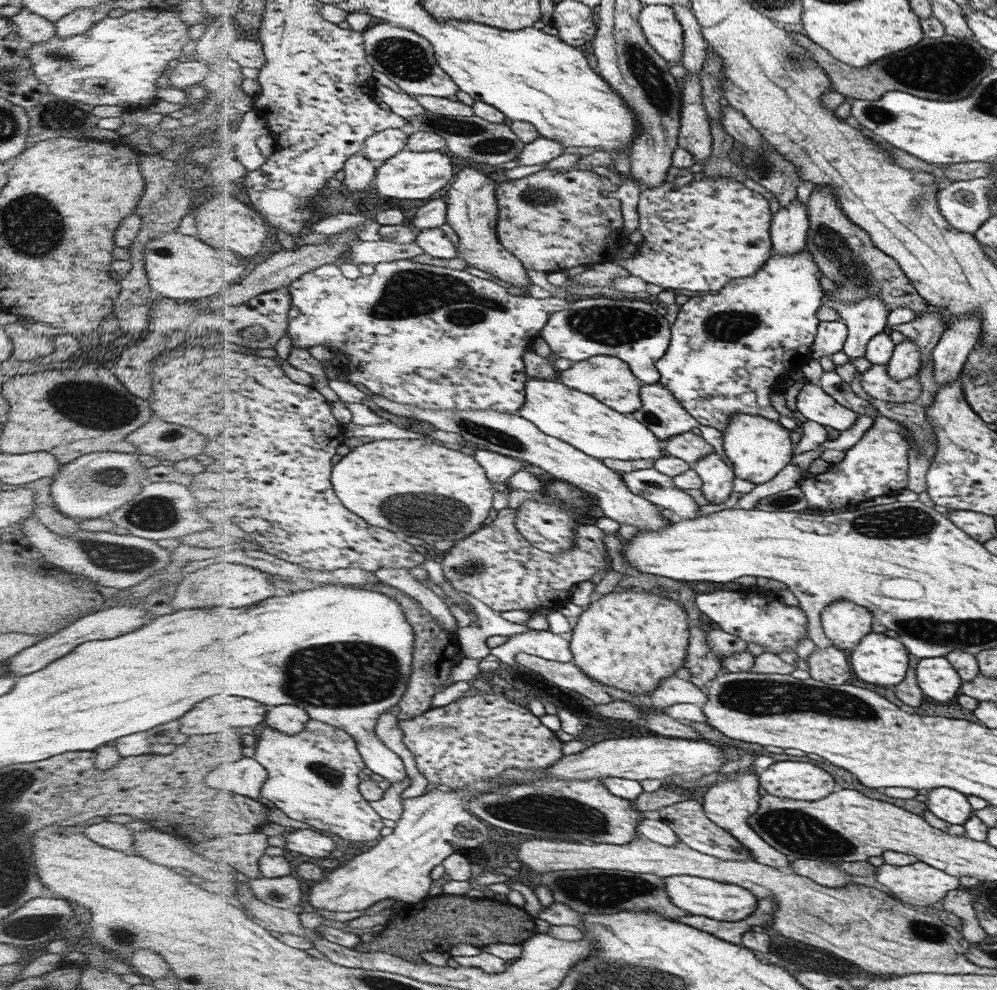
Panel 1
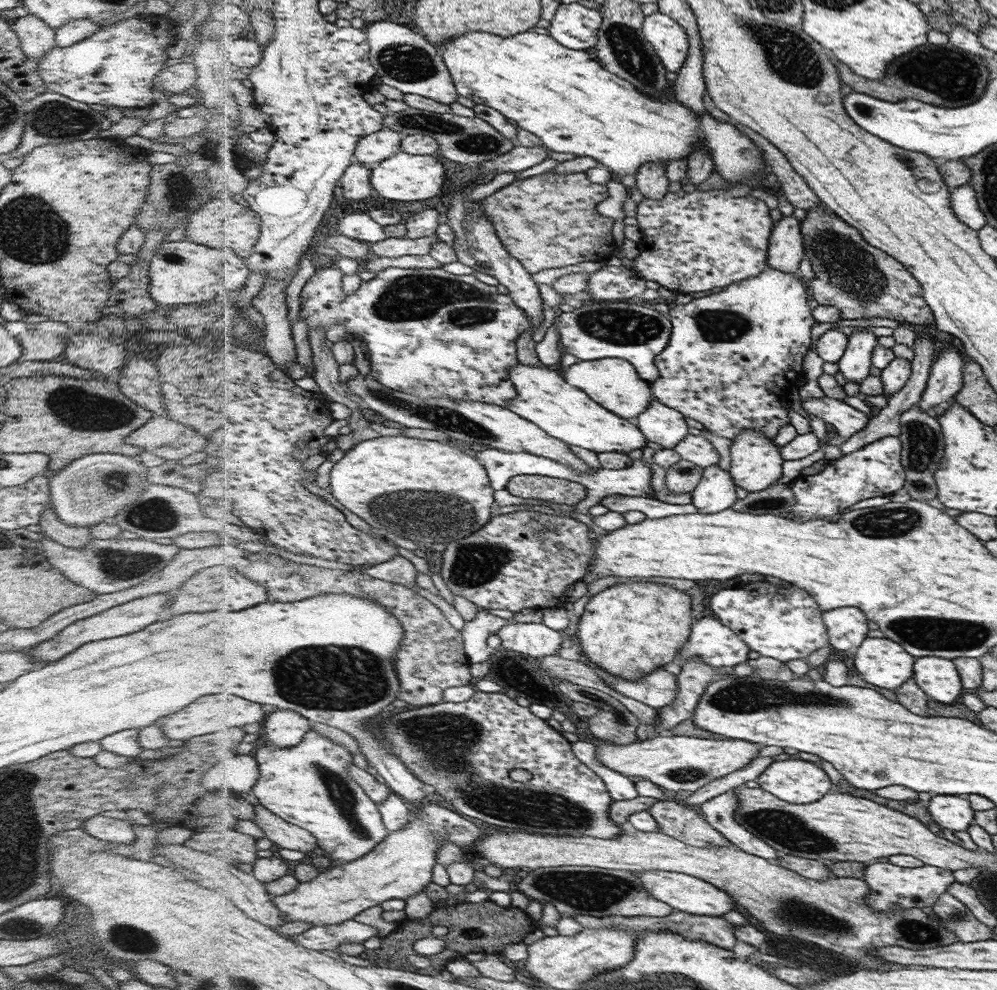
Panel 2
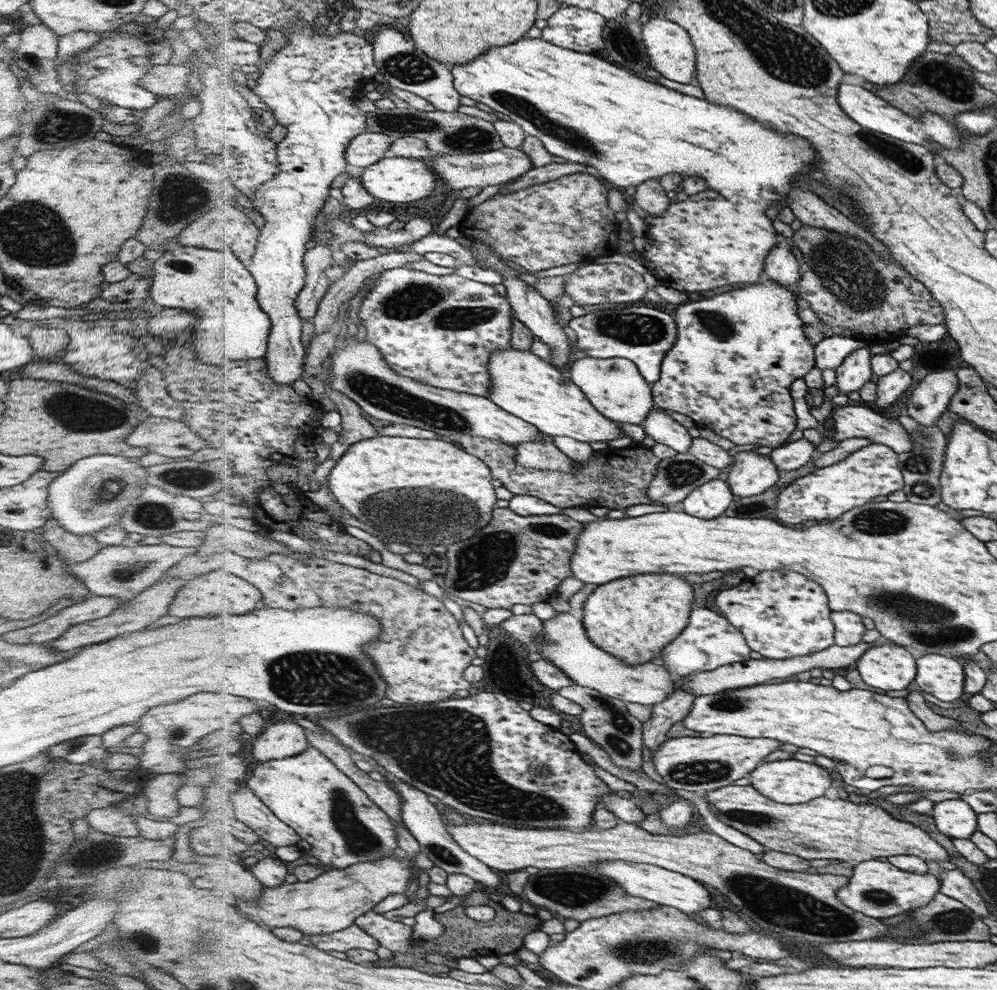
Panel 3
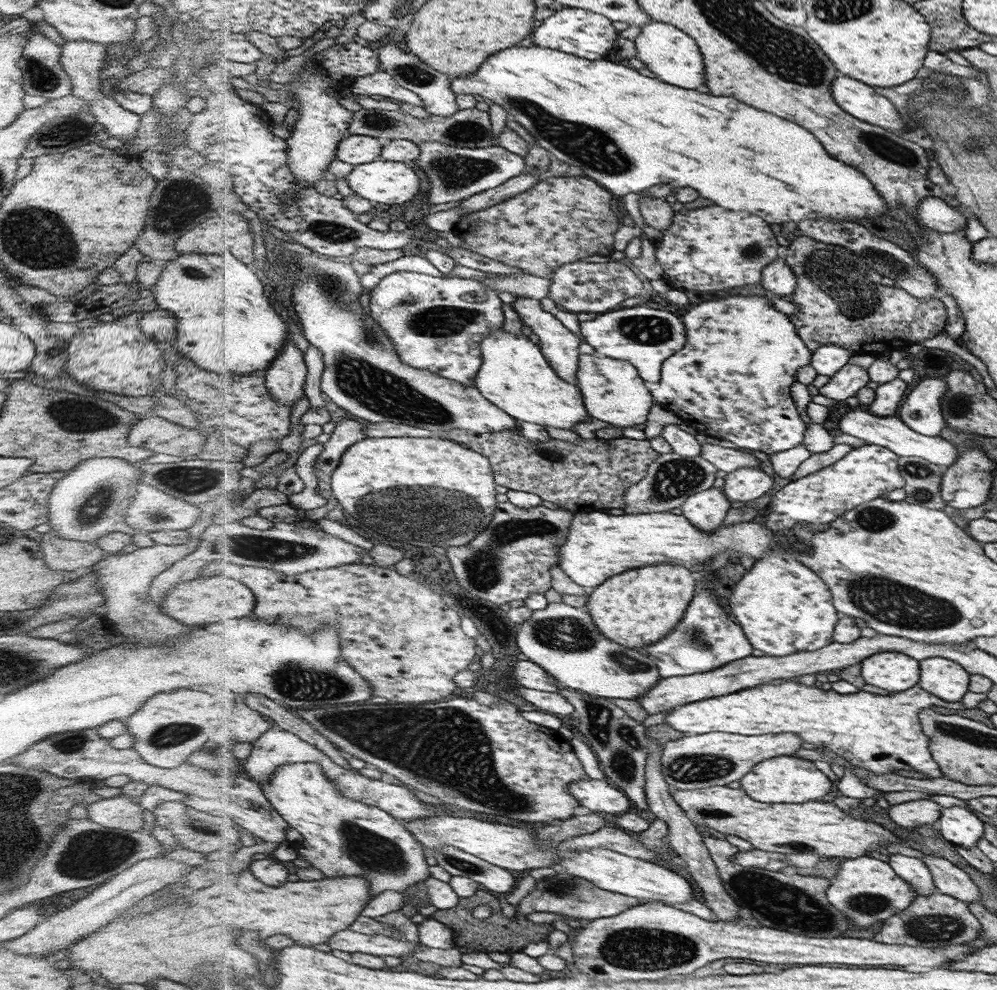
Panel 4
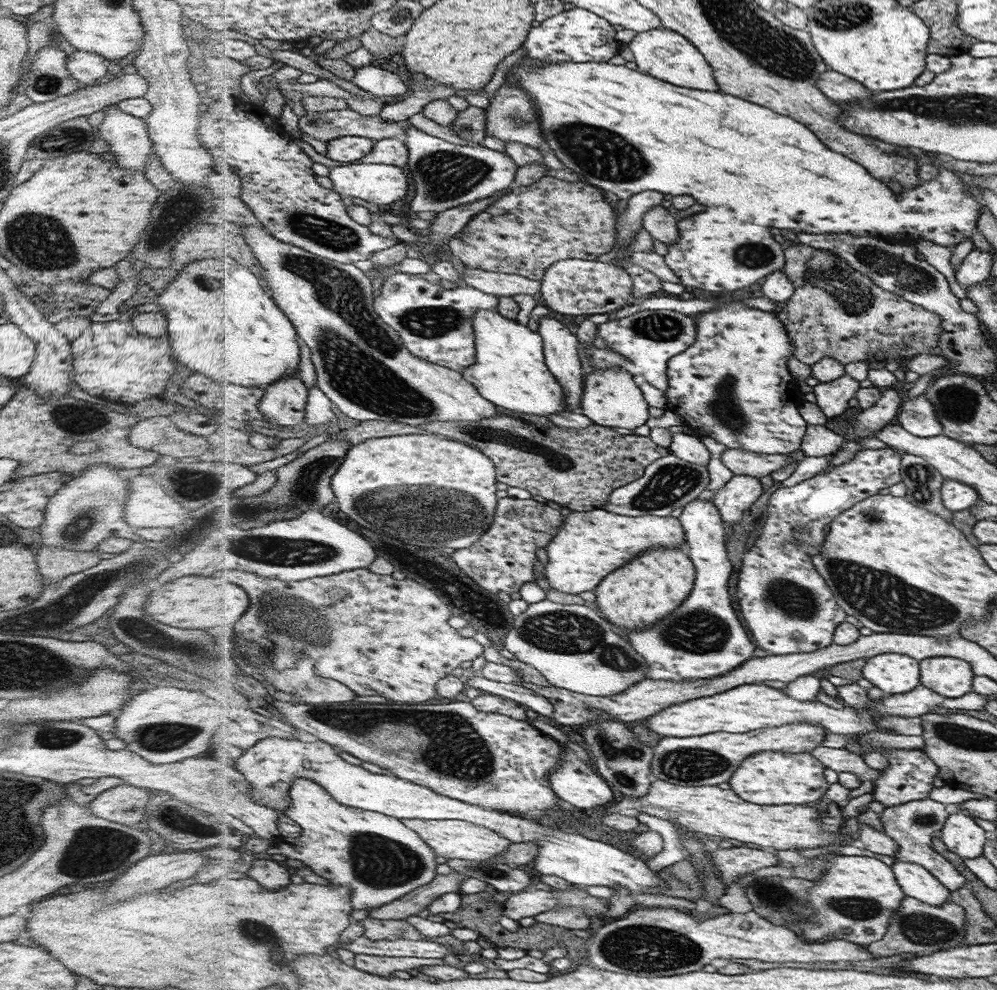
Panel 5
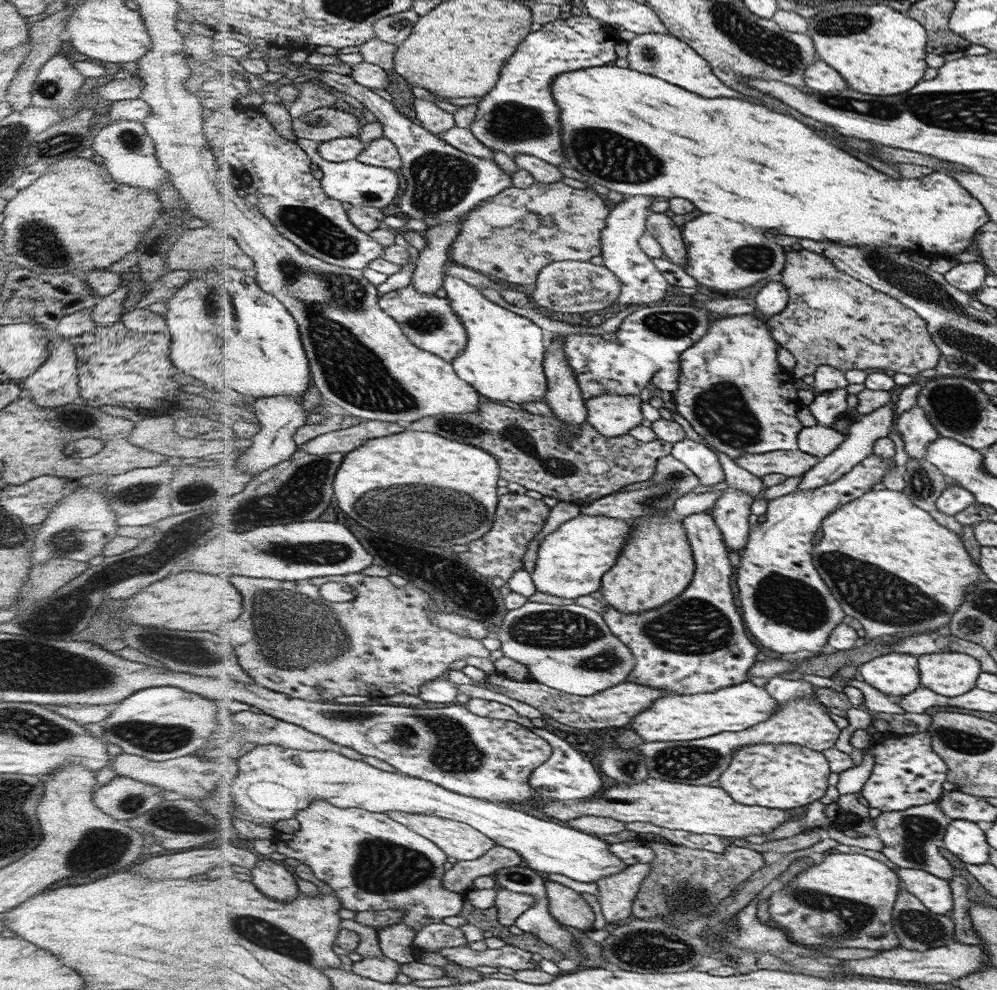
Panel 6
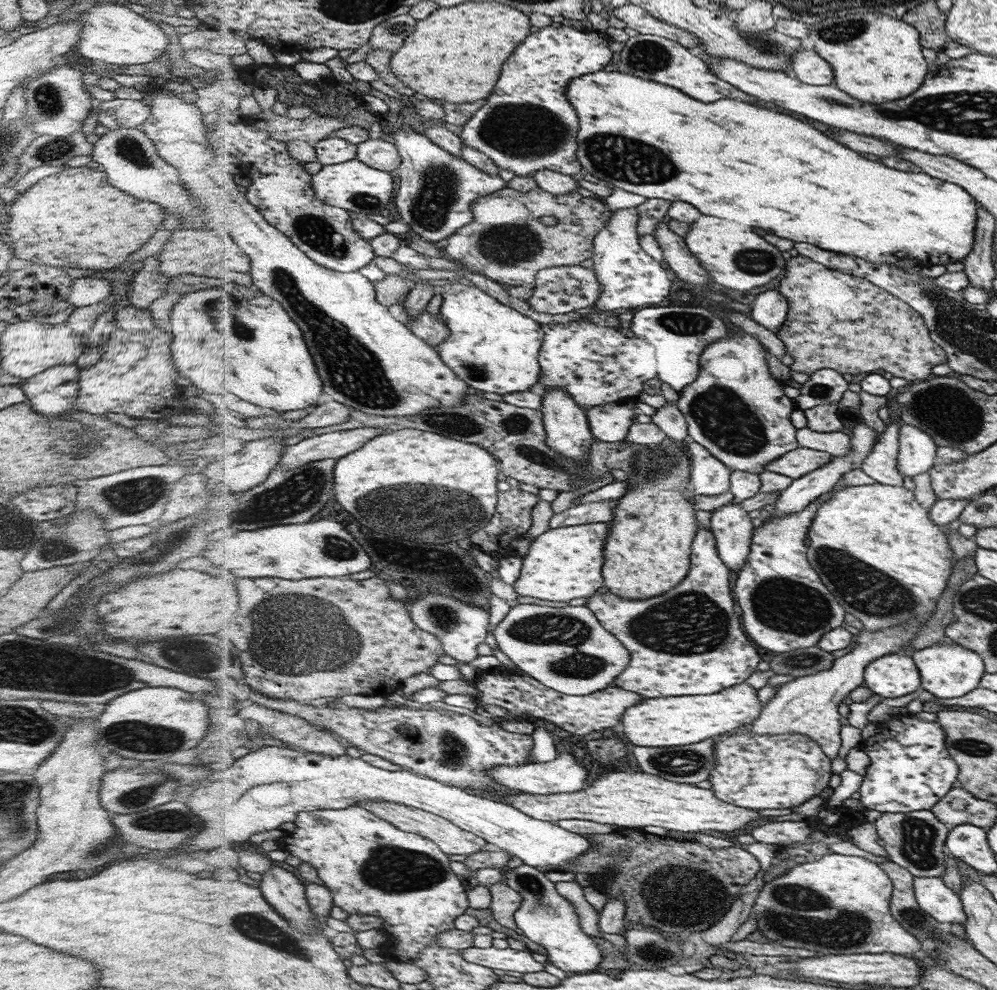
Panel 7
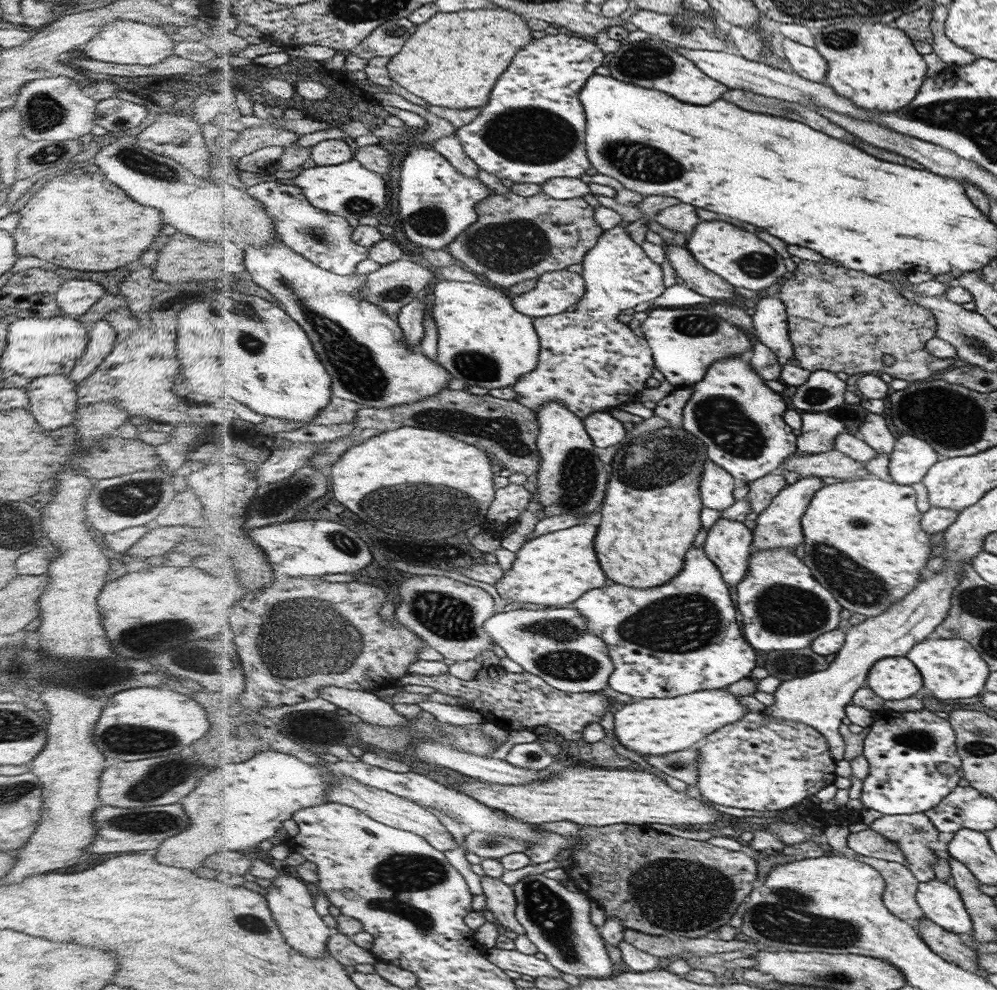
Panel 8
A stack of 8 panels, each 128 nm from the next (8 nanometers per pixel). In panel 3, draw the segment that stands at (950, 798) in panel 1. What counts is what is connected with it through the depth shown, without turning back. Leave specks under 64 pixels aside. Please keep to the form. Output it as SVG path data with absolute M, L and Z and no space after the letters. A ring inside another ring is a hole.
M962 799L934 803L930 814L937 829L950 838L968 839L978 832L978 815Z

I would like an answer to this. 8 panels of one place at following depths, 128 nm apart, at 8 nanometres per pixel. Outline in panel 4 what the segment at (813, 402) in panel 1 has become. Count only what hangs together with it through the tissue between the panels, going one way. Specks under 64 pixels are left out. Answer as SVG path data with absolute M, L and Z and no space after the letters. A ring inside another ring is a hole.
M854 408L840 420L840 430L843 434L866 440L868 444L887 447L888 450L894 451L899 457L921 457L928 463L936 464L944 470L954 466L961 457L961 450L955 448L949 441L940 436L928 437L914 432L908 428L897 416L872 416L864 410Z

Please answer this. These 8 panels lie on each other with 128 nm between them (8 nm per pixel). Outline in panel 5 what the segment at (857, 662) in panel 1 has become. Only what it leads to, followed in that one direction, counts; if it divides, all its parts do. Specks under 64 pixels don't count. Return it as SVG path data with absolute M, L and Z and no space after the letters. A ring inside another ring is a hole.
M884 653L867 658L863 678L888 695L910 692L918 687L918 659L898 653Z

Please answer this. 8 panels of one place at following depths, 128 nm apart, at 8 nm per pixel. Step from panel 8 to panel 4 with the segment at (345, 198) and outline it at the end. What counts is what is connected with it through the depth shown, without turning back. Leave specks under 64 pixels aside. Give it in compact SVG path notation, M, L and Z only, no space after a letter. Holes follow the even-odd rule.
M380 158L376 162L356 165L346 178L355 193L385 204L406 204L422 192L422 178L413 162L392 162Z

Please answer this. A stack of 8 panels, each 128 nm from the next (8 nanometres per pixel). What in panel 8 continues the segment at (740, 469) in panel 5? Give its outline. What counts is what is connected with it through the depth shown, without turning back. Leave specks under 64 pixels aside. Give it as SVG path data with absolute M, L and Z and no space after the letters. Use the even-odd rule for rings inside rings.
M836 450L824 453L812 453L812 456L800 456L800 453L795 453L787 459L782 465L782 470L798 473L804 478L817 476L826 478L873 478L872 474L868 473L866 464L862 464L846 454Z

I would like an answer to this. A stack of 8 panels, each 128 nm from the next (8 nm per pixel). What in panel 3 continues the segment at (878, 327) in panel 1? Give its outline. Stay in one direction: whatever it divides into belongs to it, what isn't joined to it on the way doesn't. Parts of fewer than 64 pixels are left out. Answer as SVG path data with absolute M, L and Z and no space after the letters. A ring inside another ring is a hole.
M873 339L863 342L862 347L854 349L838 368L835 368L837 381L834 386L839 394L863 389L872 378L874 371L871 369L871 356L869 346L874 343Z

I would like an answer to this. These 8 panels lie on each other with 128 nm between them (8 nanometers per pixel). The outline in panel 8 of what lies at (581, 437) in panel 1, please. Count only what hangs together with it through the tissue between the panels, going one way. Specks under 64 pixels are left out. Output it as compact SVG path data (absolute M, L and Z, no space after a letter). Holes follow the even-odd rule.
M448 279L440 281L438 284L435 284L434 287L434 320L436 320L440 334L438 343L438 360L448 368L448 370L453 372L455 378L458 378L458 380L464 380L466 387L470 388L478 386L489 390L512 387L516 385L516 382L519 381L520 377L531 373L532 370L536 368L536 365L539 364L539 349L542 348L542 343L540 342L538 331L535 329L535 319L529 317L527 314L522 314L520 311L517 311L511 300L505 297L506 293L504 293L502 289L494 286L486 286L484 284L450 281Z

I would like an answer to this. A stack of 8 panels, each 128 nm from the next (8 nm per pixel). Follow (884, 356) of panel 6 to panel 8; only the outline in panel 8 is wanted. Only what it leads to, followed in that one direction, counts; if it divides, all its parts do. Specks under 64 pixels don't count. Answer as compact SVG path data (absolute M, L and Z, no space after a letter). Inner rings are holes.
M804 259L797 263L793 273L794 276L782 284L778 298L787 306L787 323L795 351L794 363L798 366L810 372L829 370L848 375L879 370L890 374L893 379L919 381L933 378L954 365L956 358L938 358L926 349L926 342L938 332L935 315L931 310L910 303L891 282L862 271ZM886 354L895 358L895 362L887 367L882 361Z

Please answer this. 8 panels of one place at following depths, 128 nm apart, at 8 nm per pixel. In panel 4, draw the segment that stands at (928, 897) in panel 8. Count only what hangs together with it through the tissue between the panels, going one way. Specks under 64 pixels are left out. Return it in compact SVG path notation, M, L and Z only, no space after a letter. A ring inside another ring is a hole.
M889 854L888 862L894 868L896 874L906 880L916 896L932 896L938 892L926 863L915 857Z

